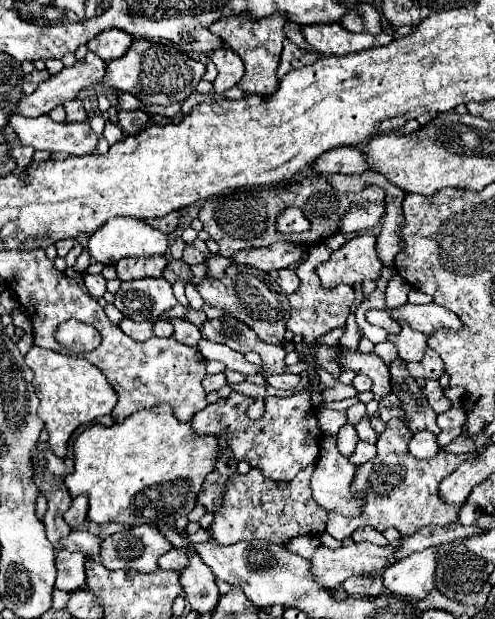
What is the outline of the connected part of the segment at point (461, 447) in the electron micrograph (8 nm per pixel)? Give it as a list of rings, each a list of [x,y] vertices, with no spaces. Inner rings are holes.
[[[460,434],[456,440],[452,440],[452,444],[448,444],[446,448],[444,448],[446,452],[452,452],[452,454],[474,454],[476,456],[476,444],[474,444],[474,440],[470,438],[470,436],[466,436],[466,434]]]

